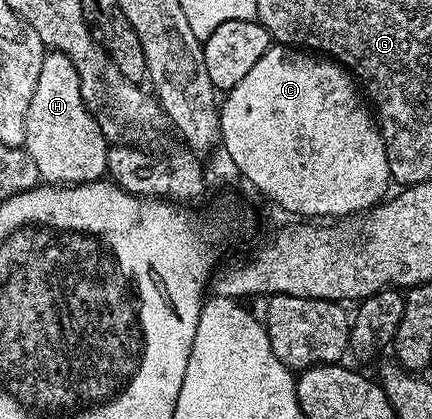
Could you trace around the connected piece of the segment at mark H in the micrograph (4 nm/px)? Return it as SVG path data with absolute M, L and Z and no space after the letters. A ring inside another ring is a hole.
M48 50L41 61L41 74L37 76L37 89L33 89L33 101L29 101L29 113L25 117L25 141L23 147L37 161L40 180L51 185L74 185L102 180L107 172L109 140L101 133L95 118L83 103L81 81L73 61L61 51Z

